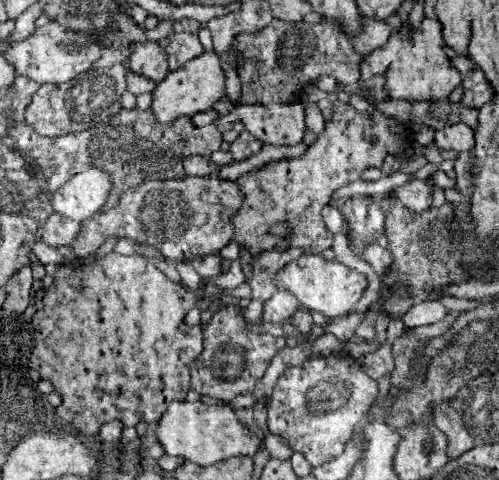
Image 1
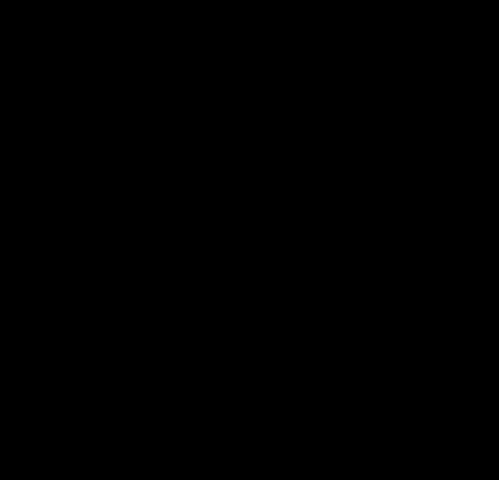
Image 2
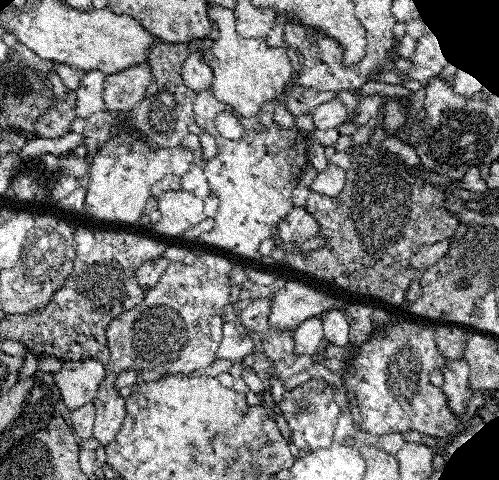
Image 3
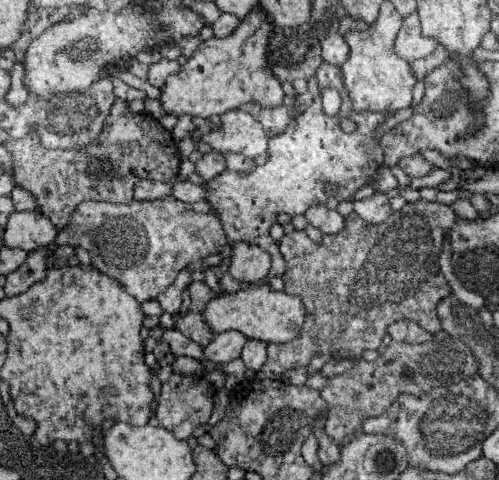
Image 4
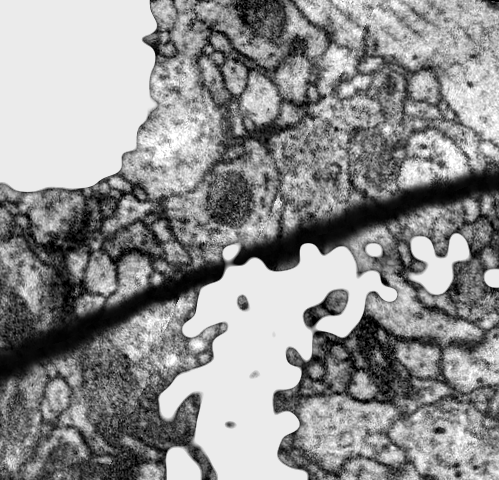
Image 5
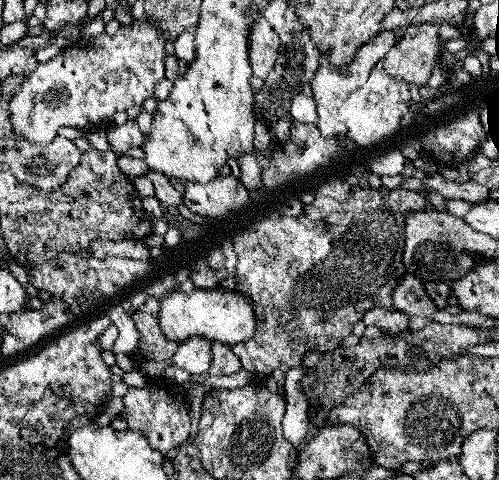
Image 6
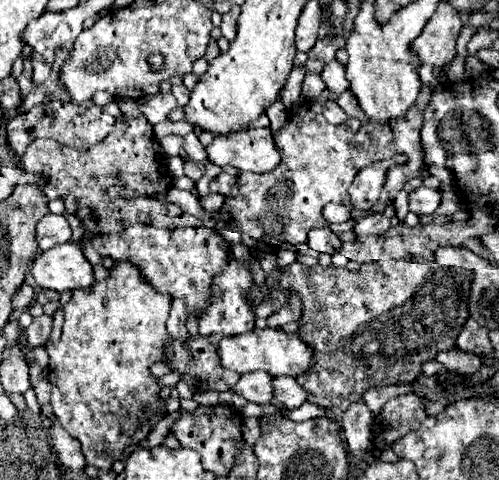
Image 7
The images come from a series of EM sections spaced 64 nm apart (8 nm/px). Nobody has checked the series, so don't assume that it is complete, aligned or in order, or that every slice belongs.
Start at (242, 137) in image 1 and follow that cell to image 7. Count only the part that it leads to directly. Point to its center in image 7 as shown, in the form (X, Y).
(223, 185)

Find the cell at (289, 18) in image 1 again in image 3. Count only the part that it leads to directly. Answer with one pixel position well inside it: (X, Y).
(122, 92)

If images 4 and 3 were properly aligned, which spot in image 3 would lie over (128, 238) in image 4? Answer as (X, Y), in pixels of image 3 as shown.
(162, 328)

